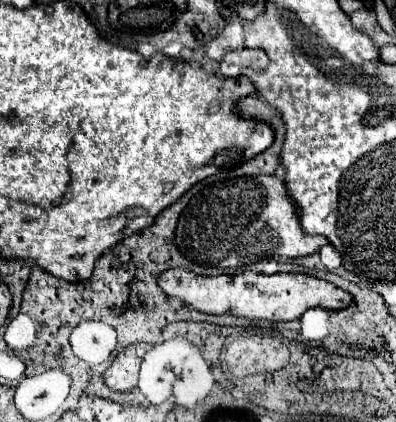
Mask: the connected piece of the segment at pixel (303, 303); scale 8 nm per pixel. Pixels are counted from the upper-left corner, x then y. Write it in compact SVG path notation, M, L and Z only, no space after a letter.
M173 268L163 272L157 278L159 288L163 290L163 294L167 298L175 298L179 300L183 306L189 306L193 310L199 310L203 314L229 314L229 316L237 316L237 318L247 318L247 320L269 320L269 322L289 322L289 320L297 320L301 318L301 314L309 308L325 308L325 310L341 310L347 308L351 304L351 296L347 292L343 292L341 288L335 288L333 284L307 276L307 274L273 274L273 276L265 276L265 274L257 274L251 270L239 272L239 274L219 274L219 276L197 276L193 272L181 270L181 268Z

